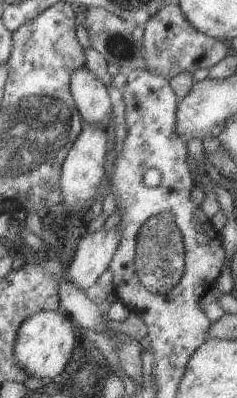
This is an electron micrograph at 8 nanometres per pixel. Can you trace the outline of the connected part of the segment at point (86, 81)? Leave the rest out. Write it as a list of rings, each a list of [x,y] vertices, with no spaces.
[[[79,67],[71,73],[70,93],[82,123],[109,127],[111,101],[107,89],[89,69]]]

